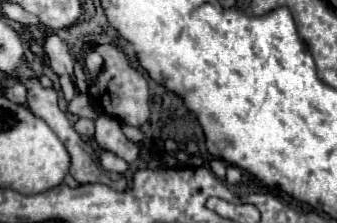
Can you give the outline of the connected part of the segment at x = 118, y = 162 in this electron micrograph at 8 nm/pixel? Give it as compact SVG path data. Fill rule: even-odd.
M101 151L101 153L99 153L99 159L101 159L103 169L107 169L107 171L113 171L113 173L125 173L125 171L129 169L129 163L123 161L121 157L113 155L113 153Z

